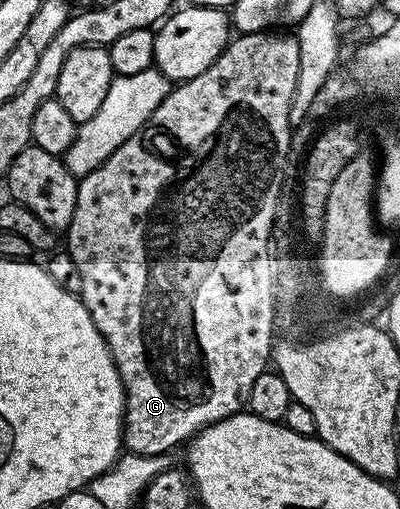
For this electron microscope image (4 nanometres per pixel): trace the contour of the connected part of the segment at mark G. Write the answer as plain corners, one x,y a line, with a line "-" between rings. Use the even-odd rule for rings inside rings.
262,32
260,34
243,34
234,37
230,41
229,47
219,56
219,60
215,60
215,64
211,64
211,68
207,68
207,72
199,72
199,76
174,85
163,100
163,104
159,104
159,108
155,108
155,112
151,115
149,121
146,122
145,127
135,136
128,138
106,162
99,164
99,168
95,168
90,174
86,174
77,183
77,203
75,204
75,212
71,216
71,224
67,231
67,237
69,237
67,252
71,256
71,260
75,260
75,265
79,268
79,277
83,280
83,288
79,295
81,303
87,308
87,312
91,312
91,320
95,320
95,328
99,328
99,332
103,336
103,340
115,360
115,368
119,372
121,383
125,389
123,446
130,454
142,454
143,456
155,456
156,454
168,455
170,453
169,450
175,449
180,442
182,444
188,443
197,431
204,430
206,426
210,426
213,422
218,422
224,418
231,417
232,414
238,413
246,405
249,393
251,392
251,384
255,384
255,380
259,380
259,376
266,373
267,367
270,365
271,351
275,345
272,304
274,251
271,249
273,221
275,220
275,202
279,198
280,186
287,178
285,176
285,161
290,161
291,158
289,153
291,131
289,113
291,112
291,104
293,103
295,84
299,80
300,55
301,46
298,44
296,37
289,32

